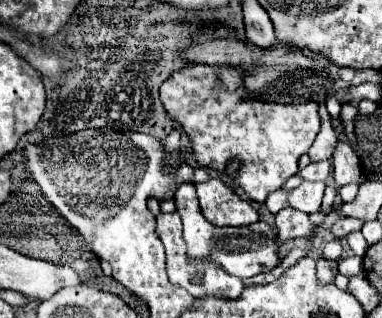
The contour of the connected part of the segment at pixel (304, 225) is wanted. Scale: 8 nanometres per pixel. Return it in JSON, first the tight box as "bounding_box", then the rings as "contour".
{"bounding_box":[275,208,317,240],"contour":[[[283,208],[275,214],[275,226],[279,230],[279,240],[289,238],[311,238],[317,234],[317,226],[311,224],[309,216],[305,212],[299,212],[295,208]]]}

